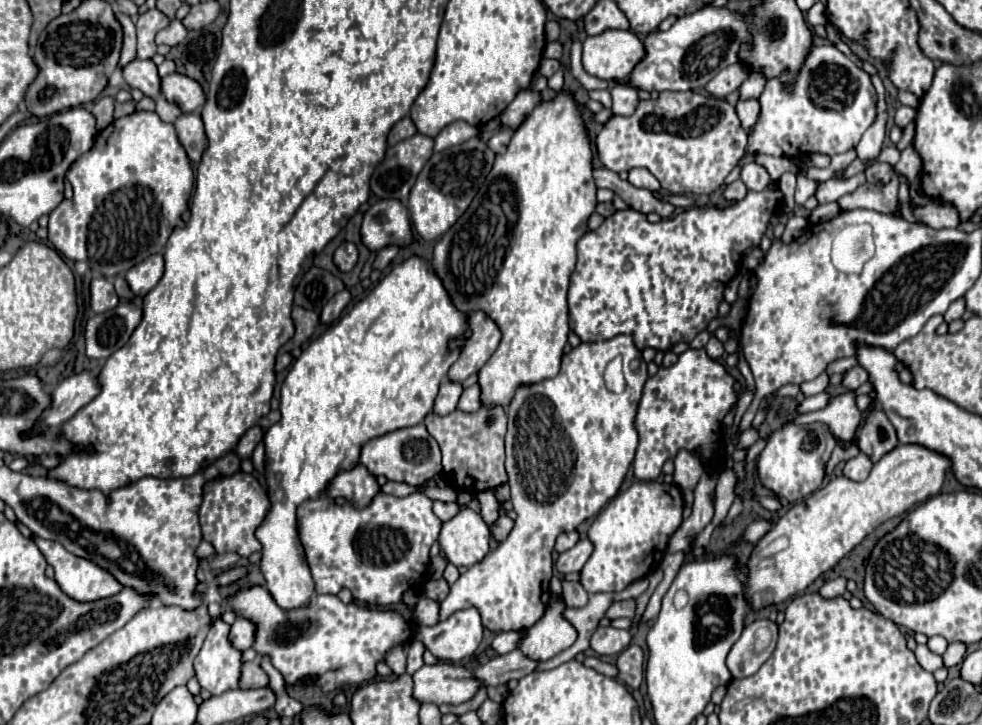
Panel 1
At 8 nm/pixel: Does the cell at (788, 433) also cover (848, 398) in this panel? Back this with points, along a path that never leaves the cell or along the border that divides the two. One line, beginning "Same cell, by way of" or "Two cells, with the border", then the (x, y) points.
Two cells, with the border (793, 421), (794, 423), (802, 425), (815, 422), (823, 423), (824, 425), (827, 425), (827, 428), (830, 430), (830, 433), (837, 439), (837, 441)

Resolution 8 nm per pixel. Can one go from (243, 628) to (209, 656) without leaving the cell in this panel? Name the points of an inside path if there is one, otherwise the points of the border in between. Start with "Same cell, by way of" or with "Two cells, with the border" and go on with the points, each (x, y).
Two cells, with the border (231, 626), (229, 634), (230, 641), (233, 641), (234, 647), (236, 647), (236, 649), (241, 649), (243, 652)

